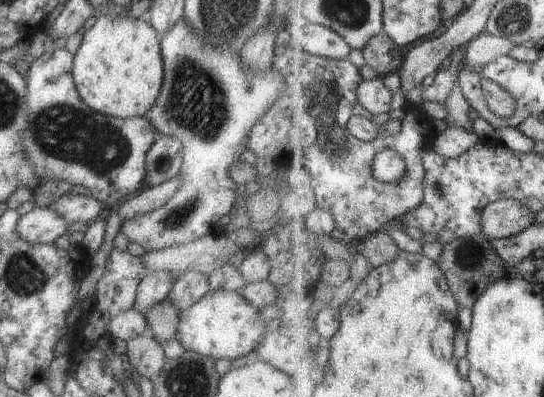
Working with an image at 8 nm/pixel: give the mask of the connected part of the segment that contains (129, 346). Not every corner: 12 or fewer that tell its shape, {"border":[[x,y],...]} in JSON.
{"border":[[149,333],[126,341],[133,370],[152,381],[167,358]]}

